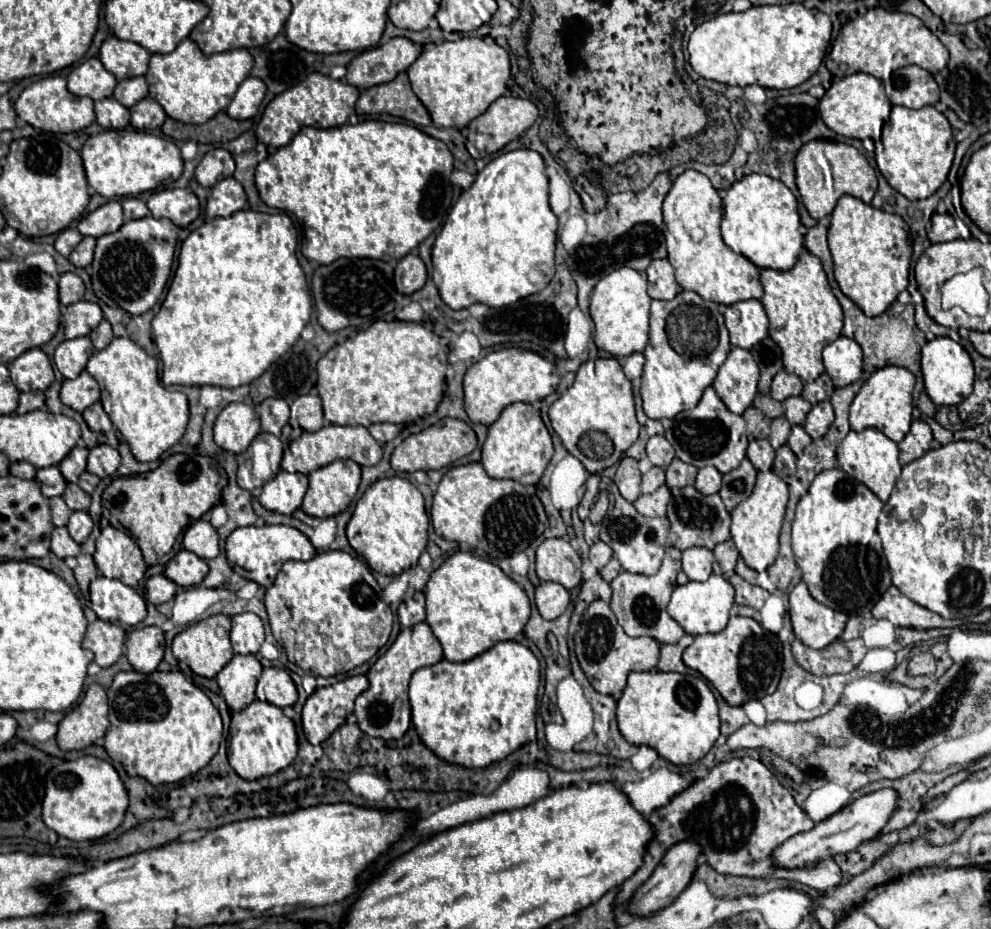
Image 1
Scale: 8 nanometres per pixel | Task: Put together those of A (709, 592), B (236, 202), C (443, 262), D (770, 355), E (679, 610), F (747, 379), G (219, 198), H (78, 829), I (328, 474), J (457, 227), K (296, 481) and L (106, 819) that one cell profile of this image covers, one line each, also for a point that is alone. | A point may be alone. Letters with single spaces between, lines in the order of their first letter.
A E
B G
C J
D
F
H L
I
K

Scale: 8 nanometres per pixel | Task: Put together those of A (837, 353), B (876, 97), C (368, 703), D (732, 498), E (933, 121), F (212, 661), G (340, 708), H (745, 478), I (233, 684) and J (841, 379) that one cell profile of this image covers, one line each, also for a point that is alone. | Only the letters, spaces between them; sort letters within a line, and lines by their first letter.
A J
B
C
D H
E
F
G
I

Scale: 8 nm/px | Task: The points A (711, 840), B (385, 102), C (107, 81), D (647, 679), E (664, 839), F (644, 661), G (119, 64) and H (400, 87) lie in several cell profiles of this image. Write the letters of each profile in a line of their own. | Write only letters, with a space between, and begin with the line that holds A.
A E
B H
C
D
F
G

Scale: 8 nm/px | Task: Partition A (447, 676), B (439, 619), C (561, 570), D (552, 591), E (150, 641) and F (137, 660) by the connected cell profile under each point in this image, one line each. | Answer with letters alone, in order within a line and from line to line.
A
B
C
D
E F

